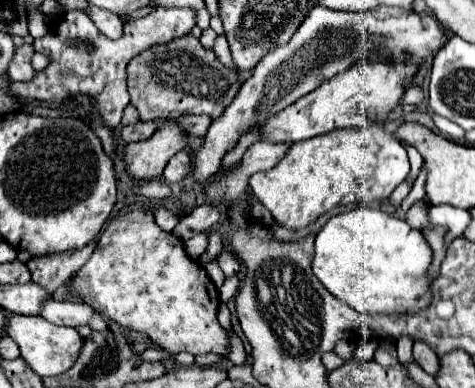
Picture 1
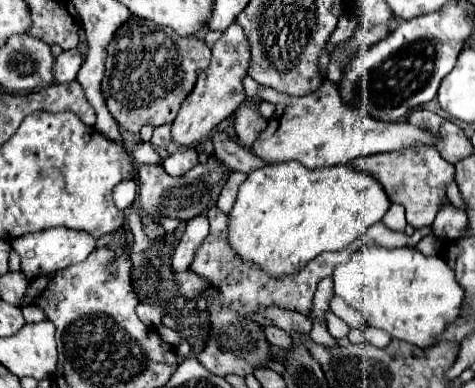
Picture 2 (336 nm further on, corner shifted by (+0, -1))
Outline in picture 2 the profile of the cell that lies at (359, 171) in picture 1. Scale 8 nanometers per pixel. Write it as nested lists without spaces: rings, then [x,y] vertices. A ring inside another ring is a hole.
[[[296,161],[276,163],[266,169],[262,167],[252,171],[240,185],[236,203],[228,213],[228,243],[242,261],[250,261],[266,275],[278,279],[284,275],[294,275],[324,251],[340,251],[348,247],[354,239],[364,235],[370,225],[382,221],[388,209],[390,201],[376,179],[352,169],[350,165],[308,171]]]

